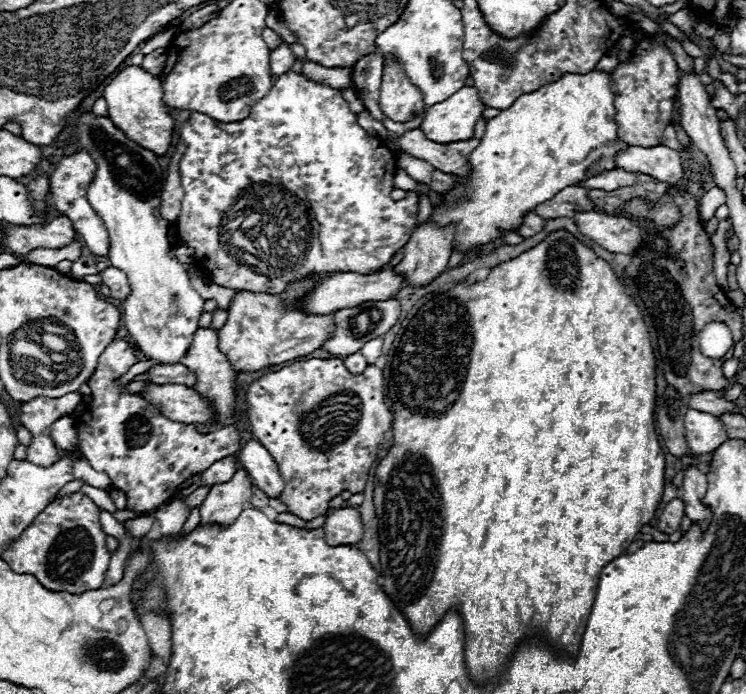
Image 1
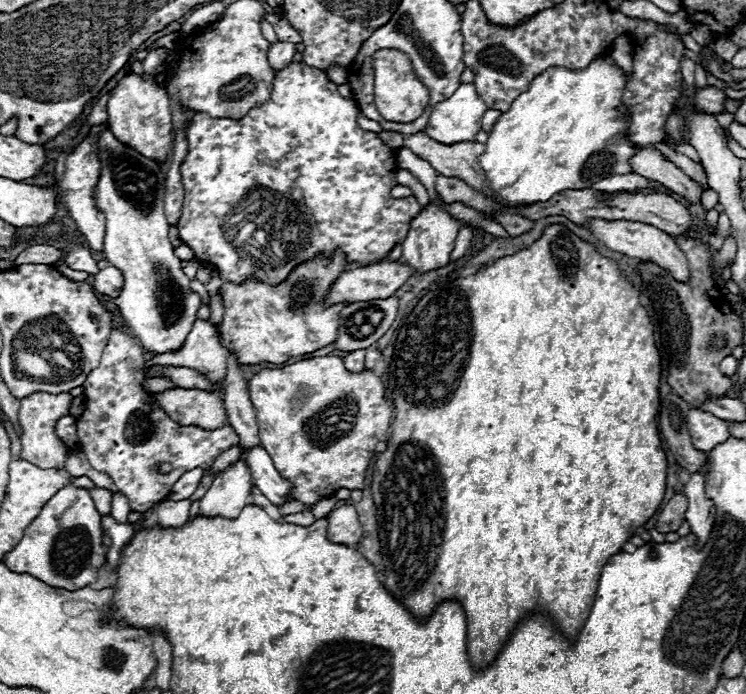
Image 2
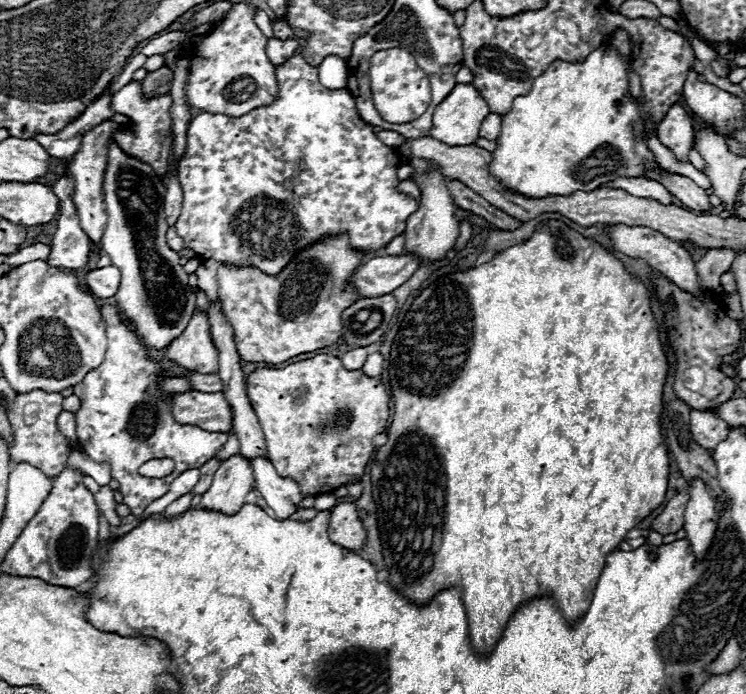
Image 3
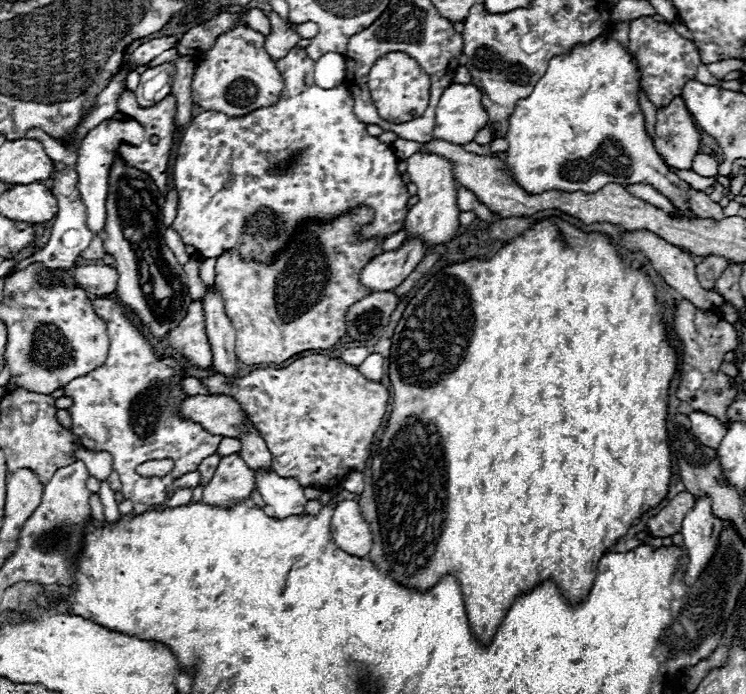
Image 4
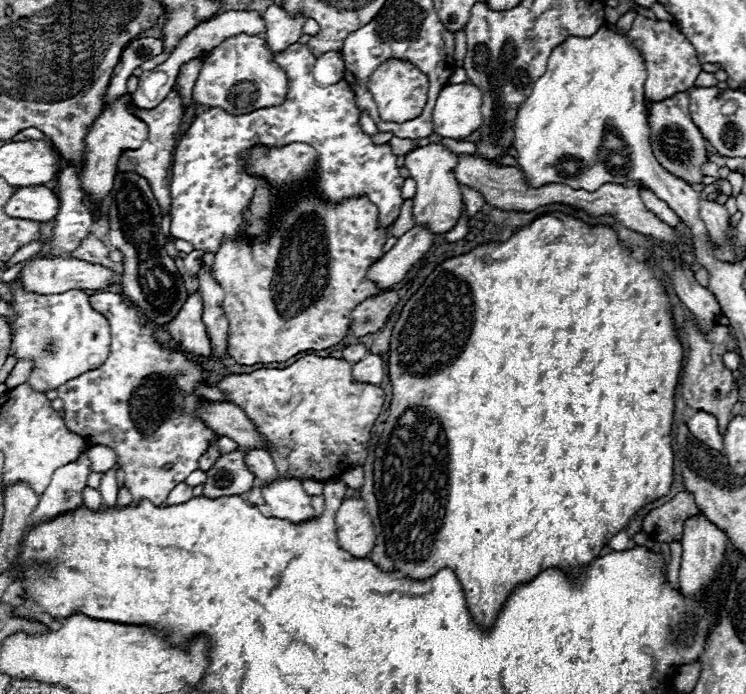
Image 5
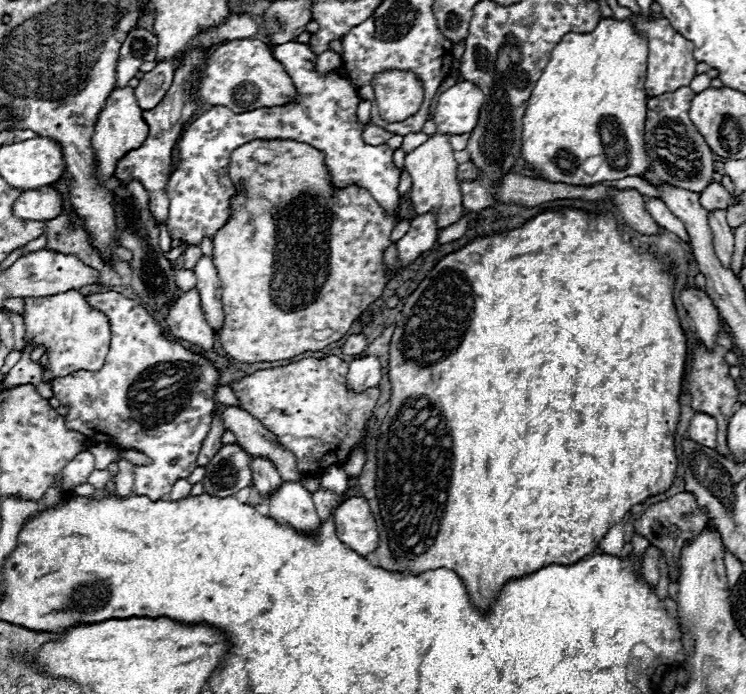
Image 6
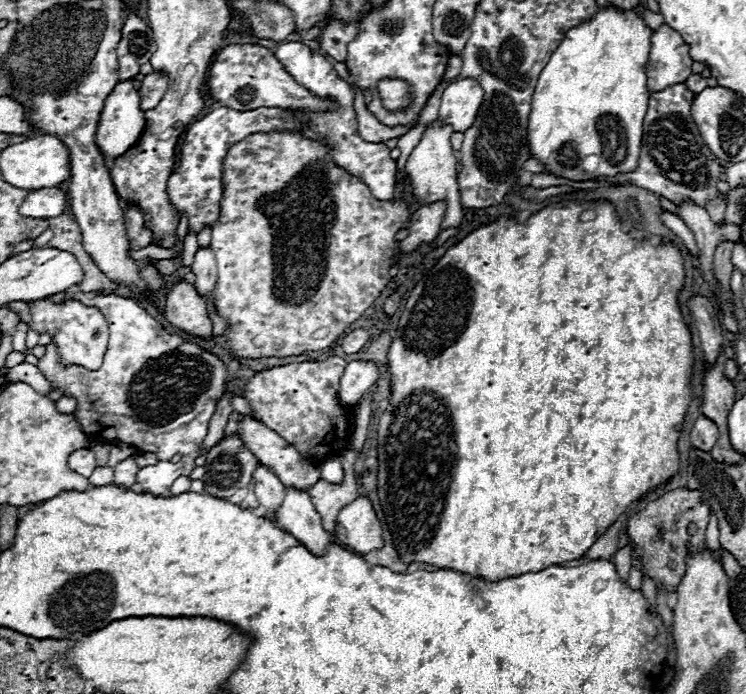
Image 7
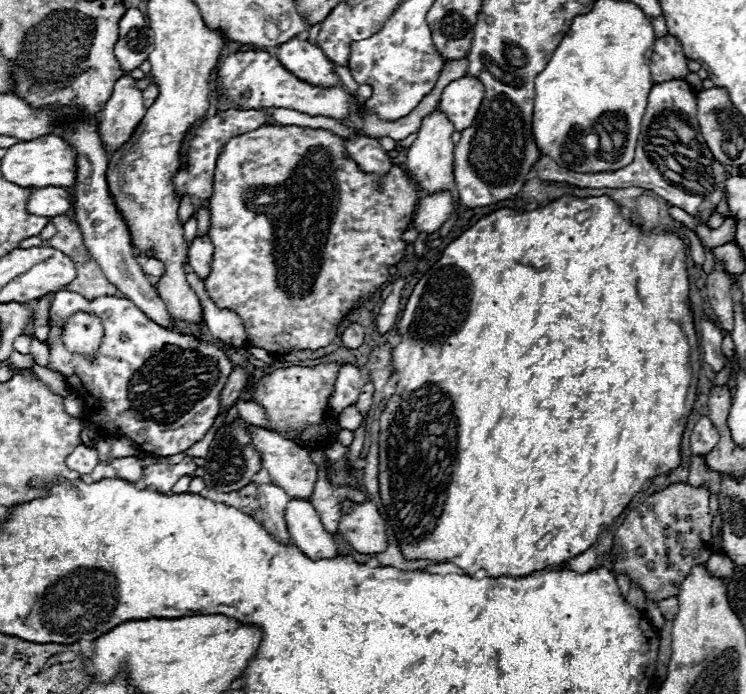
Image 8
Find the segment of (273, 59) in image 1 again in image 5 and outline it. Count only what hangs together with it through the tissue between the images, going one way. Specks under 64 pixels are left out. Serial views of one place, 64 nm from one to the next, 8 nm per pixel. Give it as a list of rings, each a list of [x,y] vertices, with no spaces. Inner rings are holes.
[[[276,4],[266,8],[262,18],[266,22],[264,40],[272,52],[278,52],[278,50],[298,42],[298,38],[302,36],[302,26],[306,22],[306,16],[302,16],[302,14],[290,16],[286,12],[286,8],[276,6]]]

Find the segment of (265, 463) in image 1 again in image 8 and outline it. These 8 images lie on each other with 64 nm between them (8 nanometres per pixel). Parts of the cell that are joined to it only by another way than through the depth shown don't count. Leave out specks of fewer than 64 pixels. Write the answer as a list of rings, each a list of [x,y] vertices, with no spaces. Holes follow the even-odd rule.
[[[290,500],[286,504],[286,524],[298,550],[312,560],[334,558],[336,542],[320,522],[318,512],[308,500]]]

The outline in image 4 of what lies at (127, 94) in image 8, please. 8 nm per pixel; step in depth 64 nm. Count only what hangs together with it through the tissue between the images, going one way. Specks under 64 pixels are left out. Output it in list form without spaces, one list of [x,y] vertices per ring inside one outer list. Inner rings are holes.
[[[108,118],[100,122],[96,128],[92,128],[80,142],[78,148],[78,160],[76,160],[76,172],[78,172],[78,190],[82,196],[82,202],[86,204],[86,214],[88,214],[88,228],[96,234],[104,228],[106,222],[106,194],[108,194],[108,178],[110,178],[110,168],[114,164],[116,152],[120,144],[132,144],[138,146],[144,140],[144,128],[140,122],[134,118]]]

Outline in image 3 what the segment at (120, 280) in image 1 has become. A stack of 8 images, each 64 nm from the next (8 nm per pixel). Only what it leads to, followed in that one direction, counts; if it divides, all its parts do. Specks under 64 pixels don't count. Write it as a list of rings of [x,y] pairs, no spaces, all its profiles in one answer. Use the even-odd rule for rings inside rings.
[[[106,266],[106,268],[94,268],[86,272],[84,276],[86,286],[90,292],[98,298],[110,298],[118,292],[120,286],[120,270],[116,266]]]

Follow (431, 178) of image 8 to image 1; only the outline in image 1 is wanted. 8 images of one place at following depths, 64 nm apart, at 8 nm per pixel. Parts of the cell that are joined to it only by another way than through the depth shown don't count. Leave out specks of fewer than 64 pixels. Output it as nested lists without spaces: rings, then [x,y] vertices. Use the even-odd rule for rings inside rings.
[[[428,220],[422,226],[416,226],[402,248],[404,258],[396,266],[396,272],[404,272],[406,282],[416,286],[428,284],[434,276],[446,270],[454,234],[454,224],[438,226]]]

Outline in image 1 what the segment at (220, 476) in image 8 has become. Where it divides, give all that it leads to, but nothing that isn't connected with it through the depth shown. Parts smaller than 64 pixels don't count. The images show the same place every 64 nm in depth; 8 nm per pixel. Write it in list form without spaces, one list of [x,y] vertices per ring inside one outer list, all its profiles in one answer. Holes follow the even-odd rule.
[[[238,468],[234,476],[224,484],[214,484],[206,494],[204,502],[200,504],[202,522],[218,522],[218,524],[232,524],[242,508],[248,506],[252,496],[252,482],[244,468]]]

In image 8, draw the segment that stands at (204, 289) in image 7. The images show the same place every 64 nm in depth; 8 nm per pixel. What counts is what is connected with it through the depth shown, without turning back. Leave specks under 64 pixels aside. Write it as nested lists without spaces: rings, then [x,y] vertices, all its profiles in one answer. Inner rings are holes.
[[[196,236],[192,240],[192,244],[188,246],[188,264],[192,266],[192,270],[204,280],[210,272],[210,264],[212,264],[212,252],[214,252],[214,246],[212,246],[212,240],[210,236]]]

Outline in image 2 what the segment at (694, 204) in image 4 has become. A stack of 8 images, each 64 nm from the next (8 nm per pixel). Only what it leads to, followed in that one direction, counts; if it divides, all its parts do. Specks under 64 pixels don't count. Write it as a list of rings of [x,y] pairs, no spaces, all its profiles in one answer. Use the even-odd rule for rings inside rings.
[[[642,148],[632,160],[632,170],[640,176],[646,176],[648,180],[658,180],[668,190],[678,194],[688,204],[700,204],[702,200],[702,188],[690,180],[682,170],[678,170],[672,162],[664,160],[660,152],[654,148]]]

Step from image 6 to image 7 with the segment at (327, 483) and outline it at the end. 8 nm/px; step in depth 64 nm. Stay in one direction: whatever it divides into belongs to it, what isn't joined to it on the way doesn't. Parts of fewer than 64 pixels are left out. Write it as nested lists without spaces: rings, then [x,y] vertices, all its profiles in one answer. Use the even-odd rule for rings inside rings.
[[[338,456],[328,458],[326,462],[322,462],[320,464],[320,472],[322,472],[322,478],[332,482],[332,484],[340,484],[342,478],[344,478],[344,470],[342,470],[342,464],[340,464]]]

